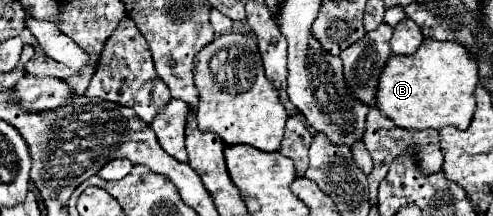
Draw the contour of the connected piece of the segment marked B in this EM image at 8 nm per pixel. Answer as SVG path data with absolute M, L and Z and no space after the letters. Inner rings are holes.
M425 38L419 46L419 50L415 52L415 56L391 56L387 66L383 68L379 86L377 86L377 108L391 118L397 126L401 128L415 128L415 130L423 130L423 128L445 128L445 126L455 126L459 130L469 128L471 118L475 114L475 96L473 90L477 88L477 62L475 58L469 54L469 50L465 50L465 46L461 46L459 42L439 42L439 40L429 40Z

